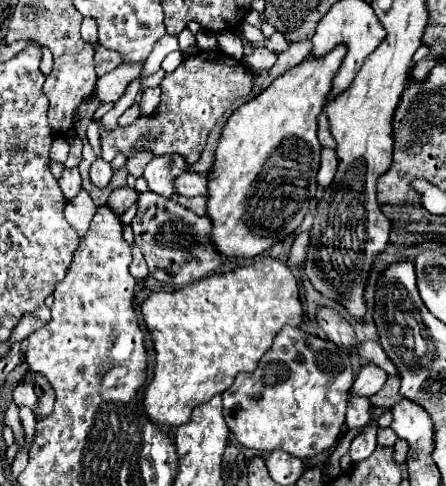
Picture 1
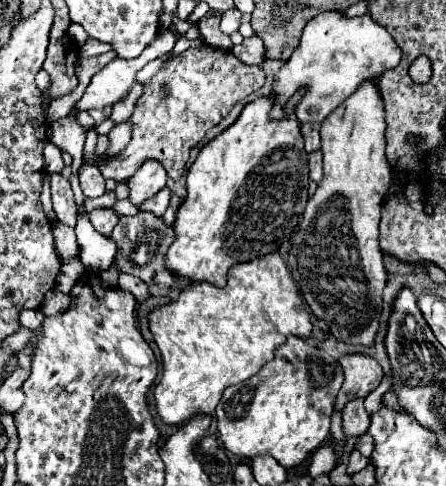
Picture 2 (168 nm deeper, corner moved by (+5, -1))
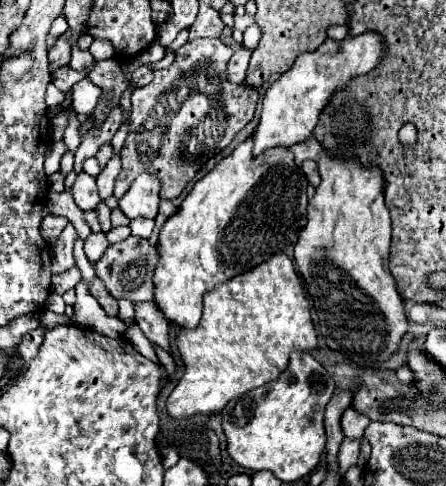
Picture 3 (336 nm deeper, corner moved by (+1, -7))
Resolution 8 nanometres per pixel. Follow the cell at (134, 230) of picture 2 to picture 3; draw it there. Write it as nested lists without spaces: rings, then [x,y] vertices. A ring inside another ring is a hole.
[[[129,236],[117,244],[111,244],[105,254],[95,264],[97,276],[105,282],[107,290],[113,298],[127,298],[127,300],[153,300],[155,298],[155,284],[153,272],[159,262],[157,244],[151,244],[145,238]]]

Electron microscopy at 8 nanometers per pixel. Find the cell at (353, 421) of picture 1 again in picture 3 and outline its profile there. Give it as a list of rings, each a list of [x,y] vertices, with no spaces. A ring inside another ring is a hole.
[[[347,408],[343,412],[343,418],[341,418],[341,426],[343,426],[343,434],[351,440],[359,440],[363,438],[365,434],[365,428],[371,420],[367,420],[367,416],[363,416],[361,412],[357,412],[355,408]]]

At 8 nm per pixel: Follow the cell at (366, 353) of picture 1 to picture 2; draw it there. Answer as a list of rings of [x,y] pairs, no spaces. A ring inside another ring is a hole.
[[[363,354],[343,356],[339,362],[343,368],[345,380],[335,398],[335,410],[341,412],[347,402],[369,396],[379,386],[383,378],[383,370],[377,364],[377,360],[373,360],[371,356],[363,356]]]

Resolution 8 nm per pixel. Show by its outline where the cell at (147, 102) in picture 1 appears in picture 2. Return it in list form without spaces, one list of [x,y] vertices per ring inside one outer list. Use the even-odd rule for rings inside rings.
[[[123,122],[123,124],[117,124],[113,126],[113,130],[109,132],[109,146],[107,146],[107,160],[111,156],[117,156],[131,140],[131,126],[129,122]]]

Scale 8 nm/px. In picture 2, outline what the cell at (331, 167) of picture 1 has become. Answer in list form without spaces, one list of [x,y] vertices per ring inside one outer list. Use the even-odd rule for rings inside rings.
[[[319,150],[309,154],[309,178],[311,178],[313,182],[319,182],[319,180],[323,178],[323,168],[321,168],[321,154],[319,154]]]

